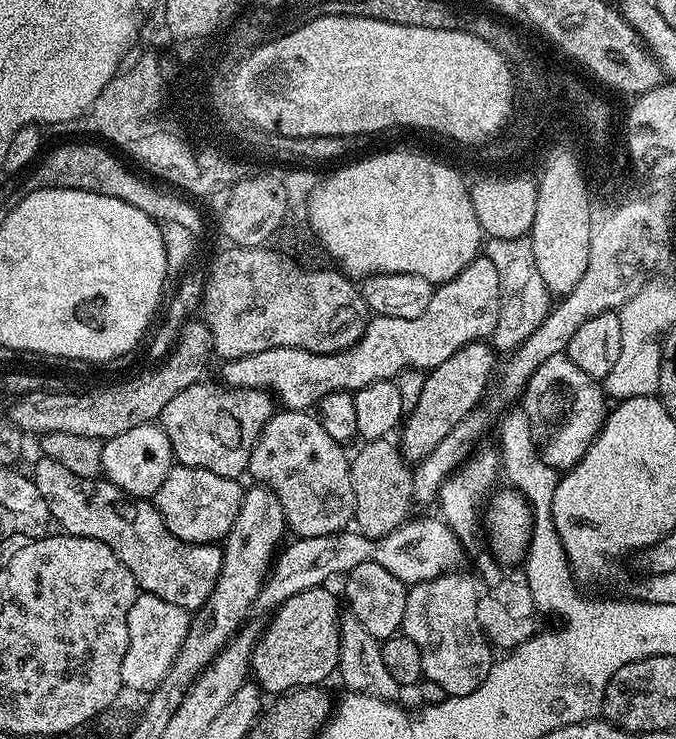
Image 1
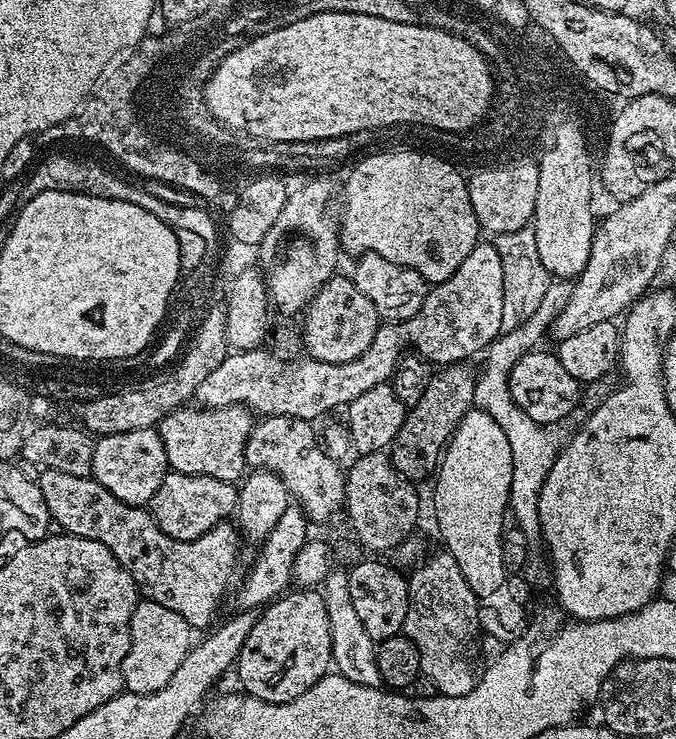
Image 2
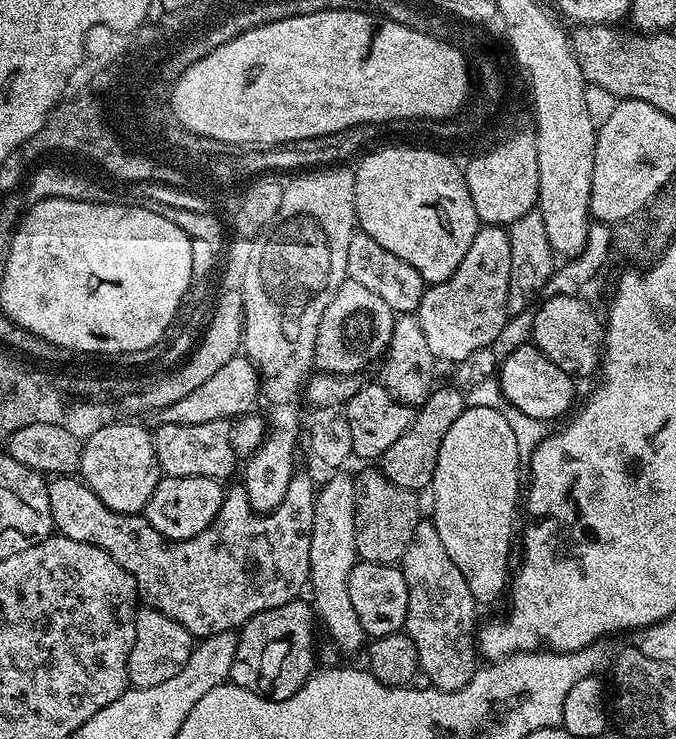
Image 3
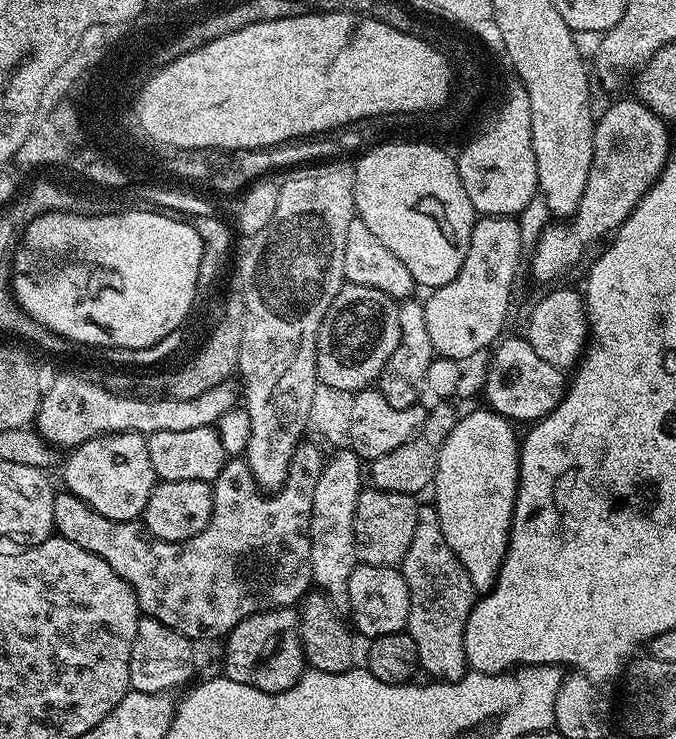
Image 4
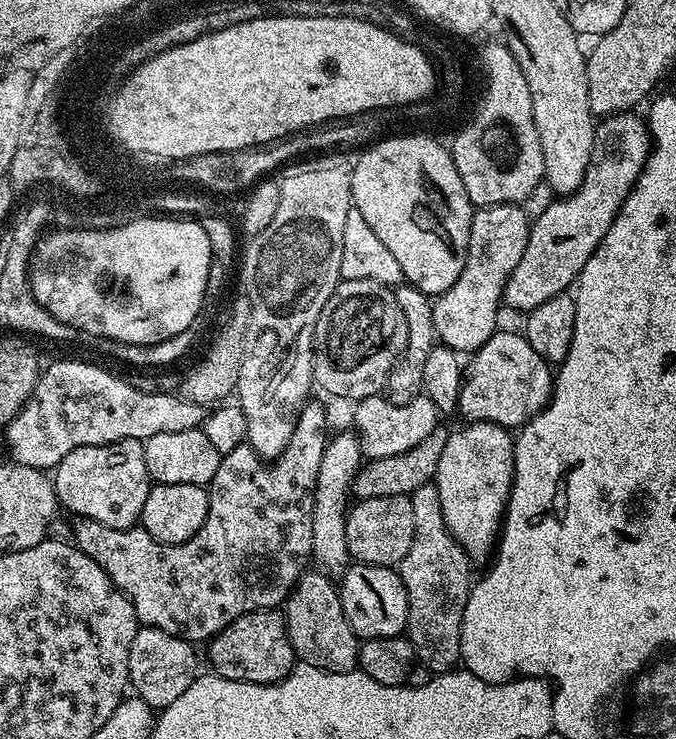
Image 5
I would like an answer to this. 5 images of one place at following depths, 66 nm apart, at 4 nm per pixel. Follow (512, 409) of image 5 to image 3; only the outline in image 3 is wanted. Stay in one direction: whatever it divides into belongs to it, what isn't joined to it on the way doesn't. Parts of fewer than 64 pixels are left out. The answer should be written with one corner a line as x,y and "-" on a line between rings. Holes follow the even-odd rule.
529,342
518,346
518,350
503,357
499,364
501,366
498,379
502,394
508,399
509,405
522,410
522,414
530,414
530,418
555,422
564,411
567,413
573,407
573,377
558,370
558,366
554,366
550,358
543,356
535,344

